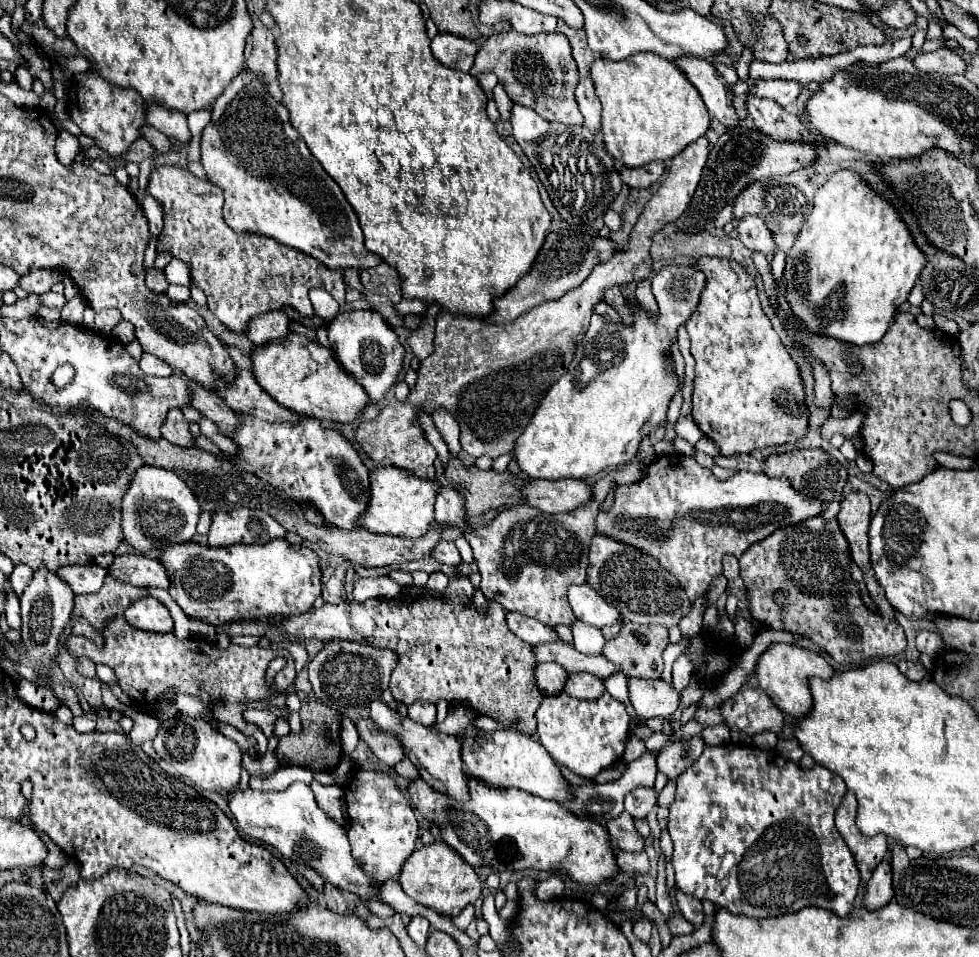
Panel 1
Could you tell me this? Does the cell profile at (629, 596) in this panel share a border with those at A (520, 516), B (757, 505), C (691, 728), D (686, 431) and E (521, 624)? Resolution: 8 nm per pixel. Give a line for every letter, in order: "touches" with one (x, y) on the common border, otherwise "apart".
A: touches (587, 558)
B: touches (652, 559)
C: apart
D: apart
E: apart

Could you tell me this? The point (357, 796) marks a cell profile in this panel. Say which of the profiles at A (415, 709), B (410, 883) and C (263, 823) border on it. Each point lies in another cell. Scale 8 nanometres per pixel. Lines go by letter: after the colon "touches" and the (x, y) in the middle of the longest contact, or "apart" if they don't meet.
A: apart
B: touches (407, 860)
C: touches (358, 862)

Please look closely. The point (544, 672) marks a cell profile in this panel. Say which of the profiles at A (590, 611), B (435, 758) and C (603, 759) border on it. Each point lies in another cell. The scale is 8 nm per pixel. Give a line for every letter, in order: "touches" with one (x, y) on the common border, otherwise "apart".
A: apart
B: apart
C: touches (553, 693)

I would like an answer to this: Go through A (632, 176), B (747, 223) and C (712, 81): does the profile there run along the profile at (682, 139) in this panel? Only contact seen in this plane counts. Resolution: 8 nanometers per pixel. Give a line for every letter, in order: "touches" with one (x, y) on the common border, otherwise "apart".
A: touches (646, 164)
B: apart
C: touches (694, 87)

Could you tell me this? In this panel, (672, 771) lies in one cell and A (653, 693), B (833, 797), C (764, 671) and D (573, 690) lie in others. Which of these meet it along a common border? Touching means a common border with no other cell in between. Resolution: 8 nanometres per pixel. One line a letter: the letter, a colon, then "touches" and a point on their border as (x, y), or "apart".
A: apart
B: touches (692, 762)
C: apart
D: apart

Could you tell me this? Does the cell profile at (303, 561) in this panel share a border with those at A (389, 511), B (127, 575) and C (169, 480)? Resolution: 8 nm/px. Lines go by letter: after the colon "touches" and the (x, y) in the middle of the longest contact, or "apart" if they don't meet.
A: apart
B: touches (167, 572)
C: touches (174, 544)

